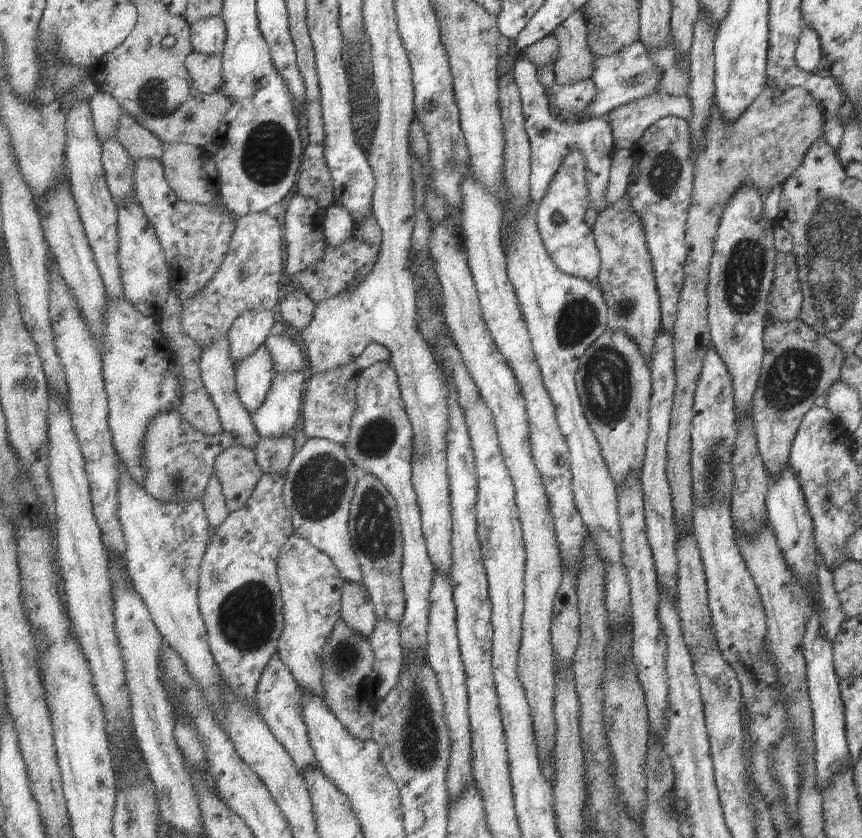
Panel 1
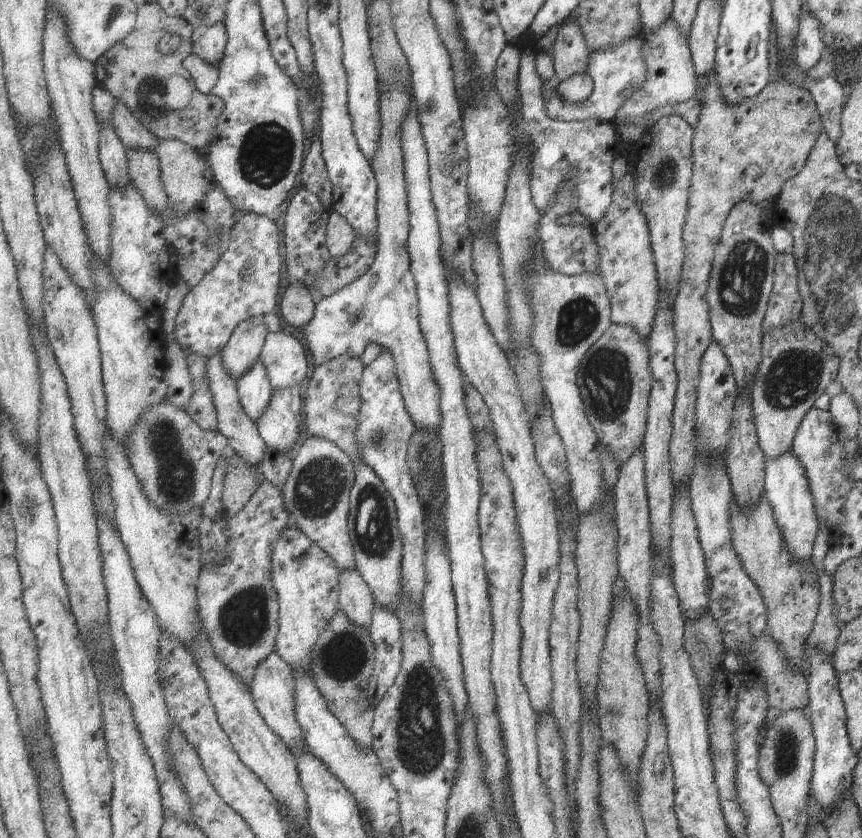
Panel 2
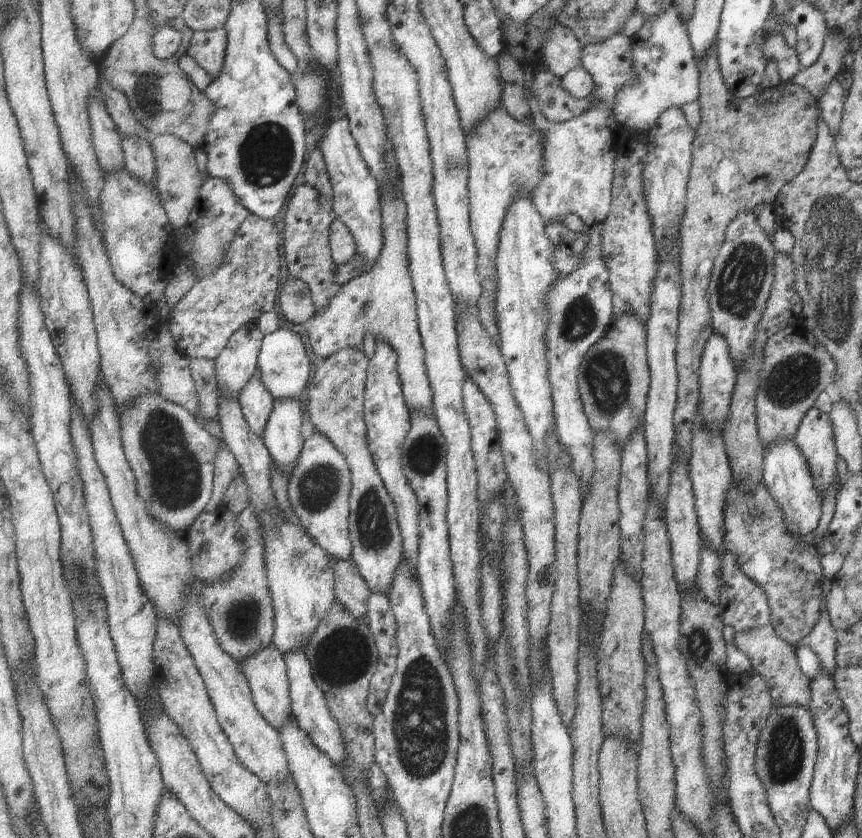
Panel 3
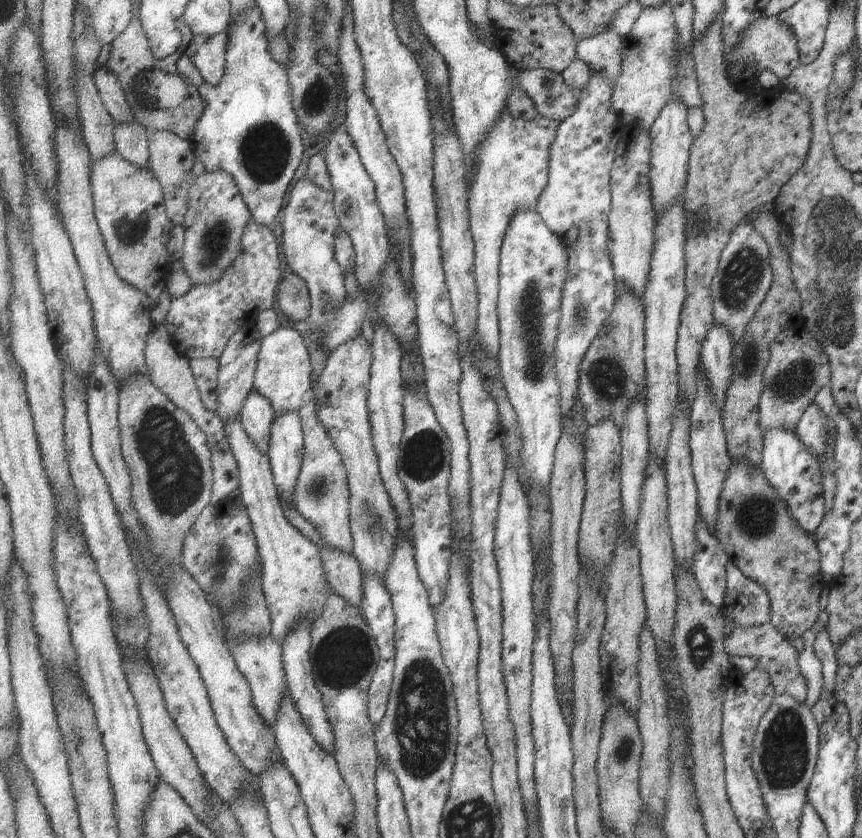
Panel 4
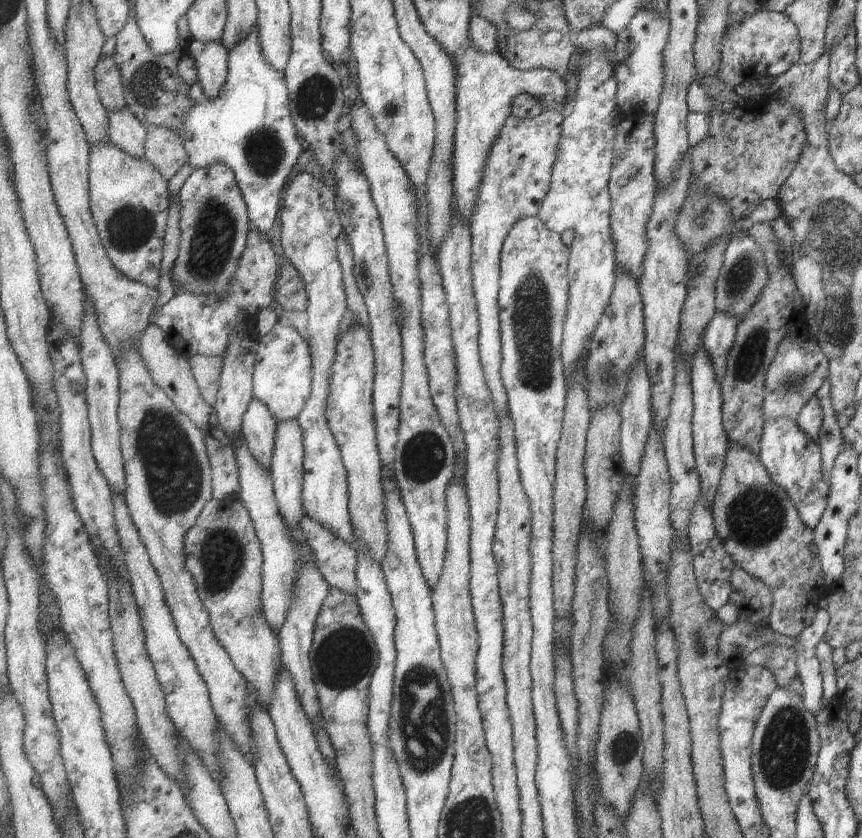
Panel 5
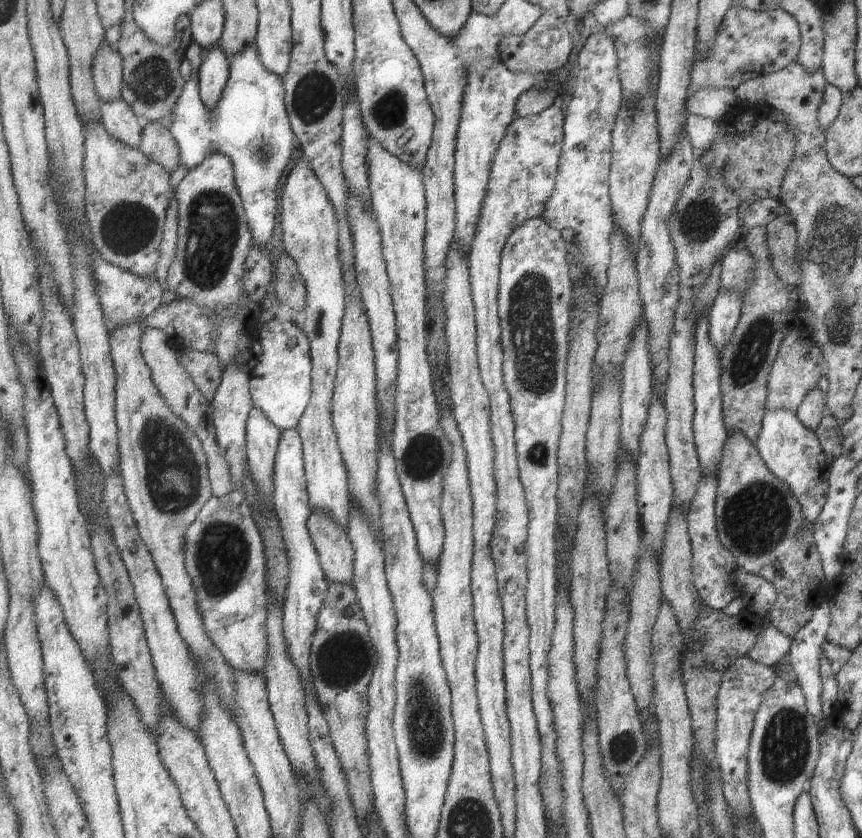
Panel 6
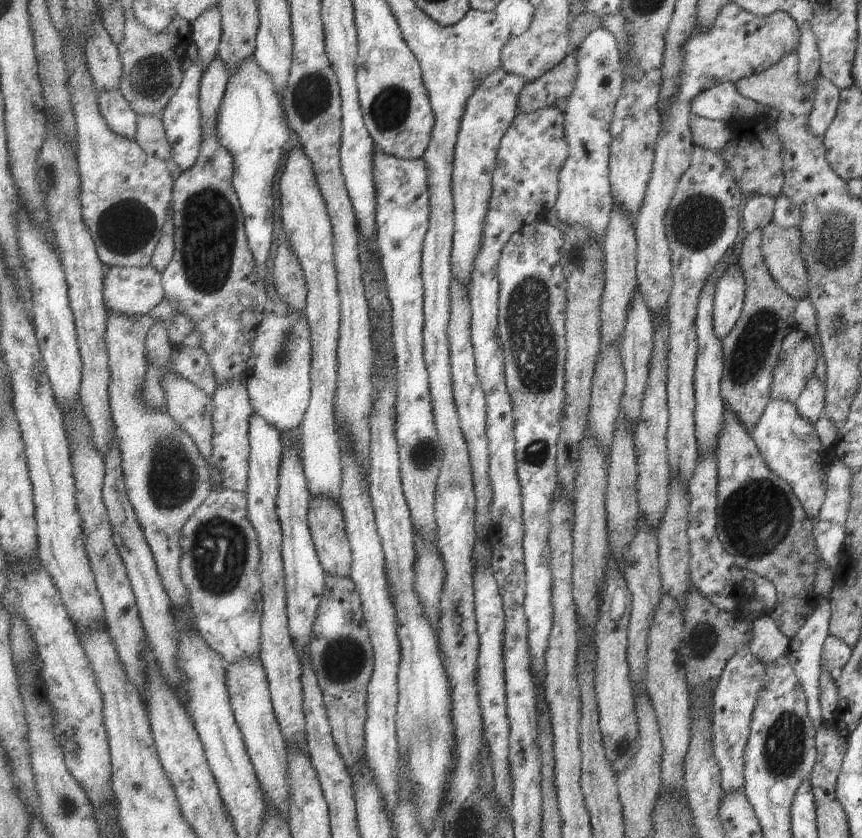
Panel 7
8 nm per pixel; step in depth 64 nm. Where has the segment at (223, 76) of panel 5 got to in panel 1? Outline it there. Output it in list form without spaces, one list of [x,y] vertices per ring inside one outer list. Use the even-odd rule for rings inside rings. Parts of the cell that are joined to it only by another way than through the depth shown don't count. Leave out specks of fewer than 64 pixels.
[[[222,15],[208,16],[192,24],[192,45],[197,52],[222,54],[227,39],[228,26]]]

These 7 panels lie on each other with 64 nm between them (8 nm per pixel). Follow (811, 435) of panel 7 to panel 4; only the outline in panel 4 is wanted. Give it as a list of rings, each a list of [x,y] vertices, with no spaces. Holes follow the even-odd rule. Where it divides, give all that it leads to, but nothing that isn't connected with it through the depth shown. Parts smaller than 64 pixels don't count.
[[[772,428],[763,435],[759,470],[777,498],[786,504],[789,516],[805,534],[813,537],[815,529],[824,518],[821,470],[814,456],[802,447],[793,430]]]

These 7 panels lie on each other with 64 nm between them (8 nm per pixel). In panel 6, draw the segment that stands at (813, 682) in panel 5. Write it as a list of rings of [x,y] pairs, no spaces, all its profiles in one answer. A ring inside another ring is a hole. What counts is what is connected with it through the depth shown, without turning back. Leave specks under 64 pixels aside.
[[[827,603],[817,605],[812,612],[811,618],[801,627],[792,638],[789,650],[785,658],[792,666],[792,671],[796,676],[796,684],[800,688],[804,696],[806,711],[812,716],[816,723],[821,717],[821,701],[820,694],[822,691],[819,674],[818,656],[820,653],[820,646],[825,641],[825,633],[830,623],[829,609]]]

